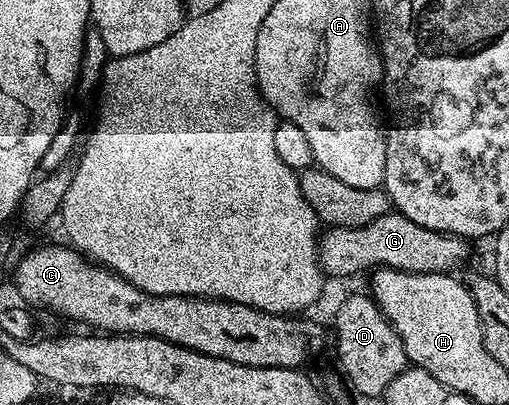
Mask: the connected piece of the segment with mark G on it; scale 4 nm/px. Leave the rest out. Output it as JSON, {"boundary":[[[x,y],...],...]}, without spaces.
{"boundary":[[[392,210],[356,229],[329,227],[319,239],[321,271],[327,277],[346,278],[378,267],[400,269],[410,273],[455,273],[468,260],[469,241],[462,236],[426,230],[405,215]]]}

